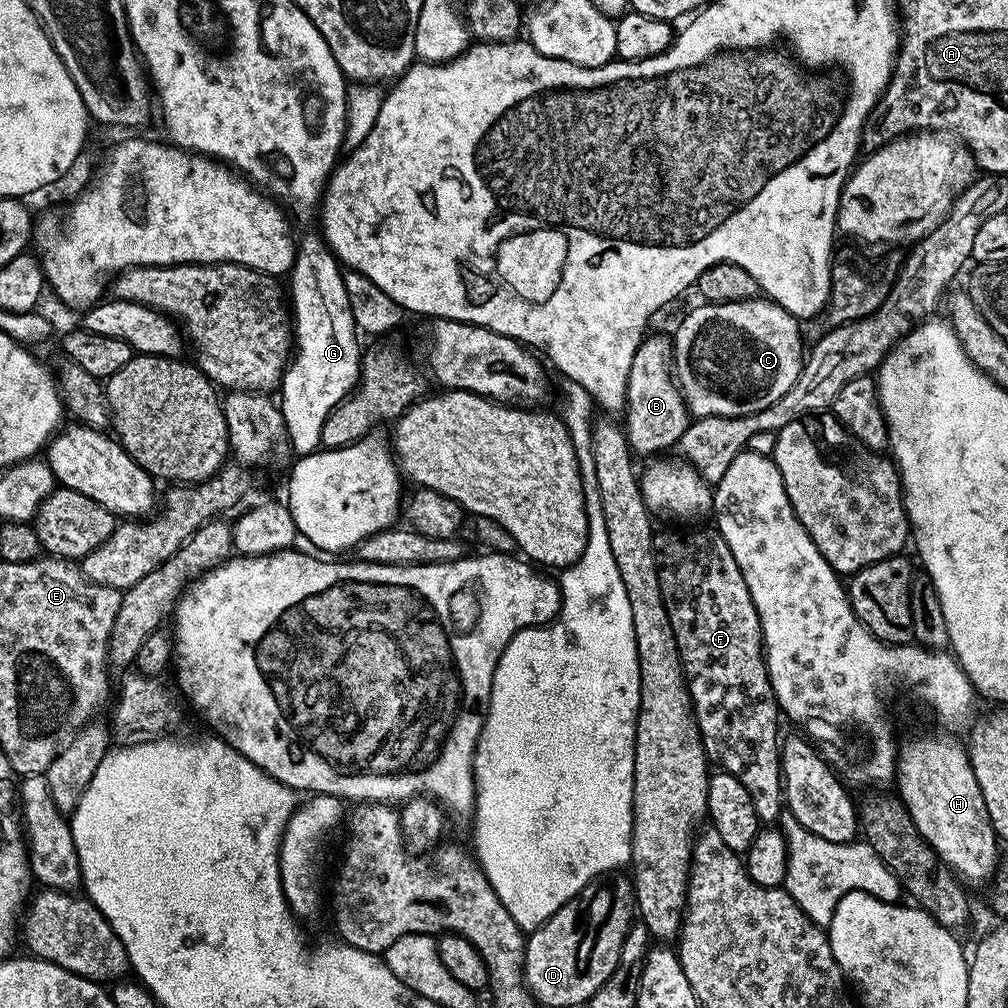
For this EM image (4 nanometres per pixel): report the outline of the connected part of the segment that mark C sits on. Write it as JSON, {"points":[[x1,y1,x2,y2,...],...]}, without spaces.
{"points":[[767,298,726,302,725,304,700,302,697,305,697,308,681,322,680,329,677,330,676,336,674,335,674,376,678,381,680,393,684,395,684,405,687,406,689,413,693,417,745,416,746,414,754,414,758,410,766,410,766,406,778,402,778,398,782,398,782,394,786,394,786,390,790,390,790,386,794,386,794,382,800,373,800,365,806,359,806,344,804,348,803,342,800,341,801,321,797,320,795,316,791,316,782,306,778,306]]}

